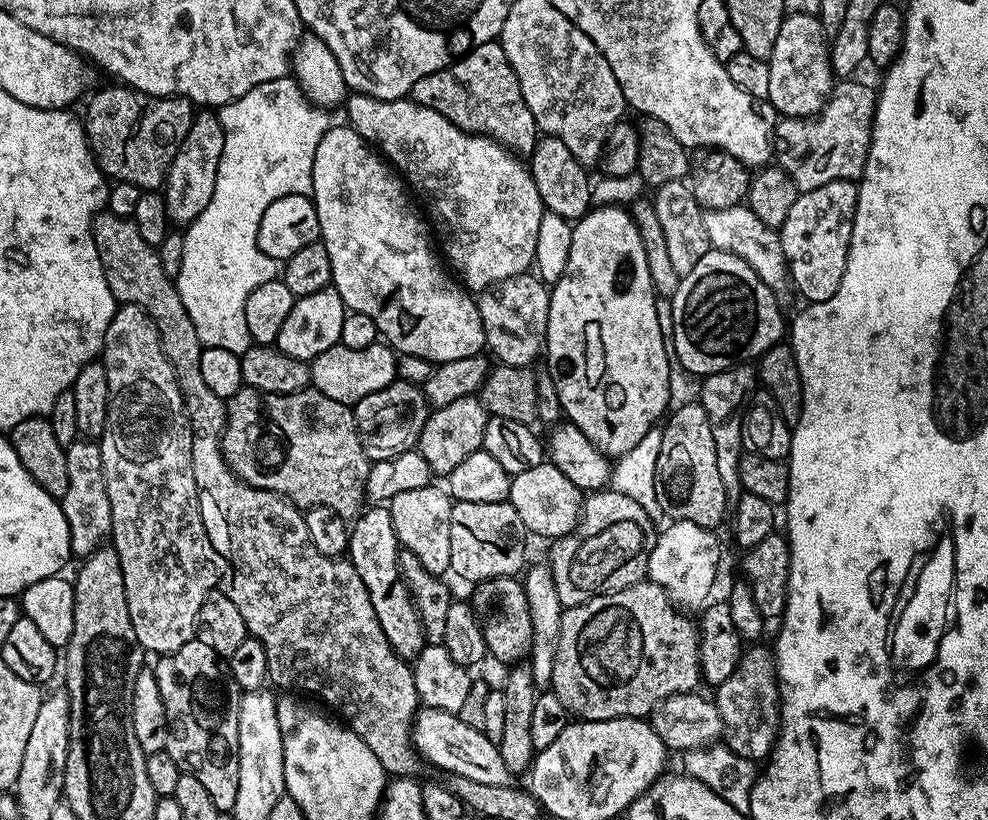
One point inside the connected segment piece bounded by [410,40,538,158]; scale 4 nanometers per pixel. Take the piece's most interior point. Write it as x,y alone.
479,92

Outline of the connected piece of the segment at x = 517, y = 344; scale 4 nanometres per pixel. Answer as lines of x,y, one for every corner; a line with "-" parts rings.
525,274
522,276
511,276
502,281
501,284
497,284
487,290
481,291
478,296
478,314
482,318
484,323
484,342
487,351
493,352
497,357
495,358
499,363
509,364
515,368
527,368
529,366
535,365
535,360
541,359
542,353
546,348
546,341
548,339
548,319
550,318
550,288
549,285
545,284
543,280
539,278
536,274

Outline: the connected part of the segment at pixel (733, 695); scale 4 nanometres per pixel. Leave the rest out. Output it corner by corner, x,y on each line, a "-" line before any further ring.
756,642
741,651
734,674
718,685
714,695
724,727
723,743
734,754
753,762
764,762
771,757
780,732
780,686
776,682
774,652
771,647
762,645

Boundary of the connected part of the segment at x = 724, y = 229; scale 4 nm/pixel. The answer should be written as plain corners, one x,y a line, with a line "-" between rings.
735,204
726,210
709,208
704,213
704,221
708,243
715,251
729,252
745,260
754,270
754,274
758,274
758,278
762,278
762,282
770,286
772,292
783,294
790,288
788,259
782,250
780,233
777,229
766,226
766,222
762,222
762,218
754,214
754,210
744,204

